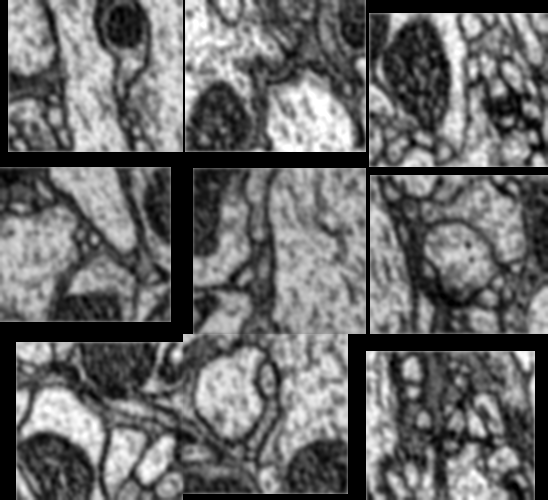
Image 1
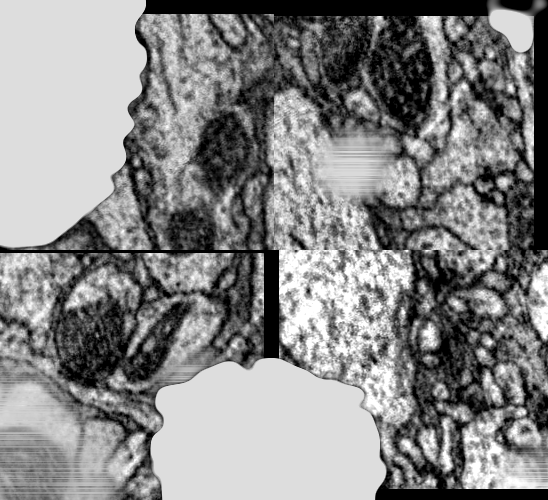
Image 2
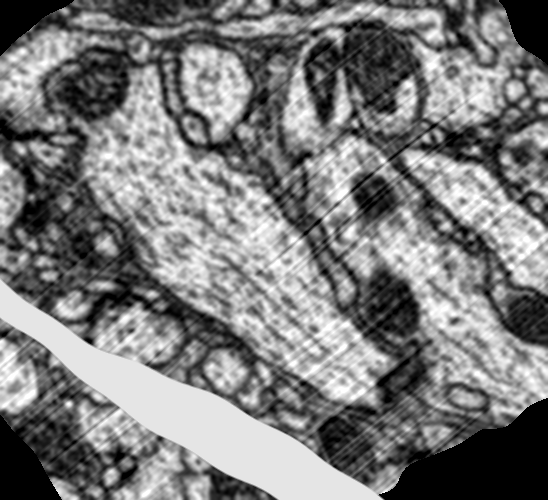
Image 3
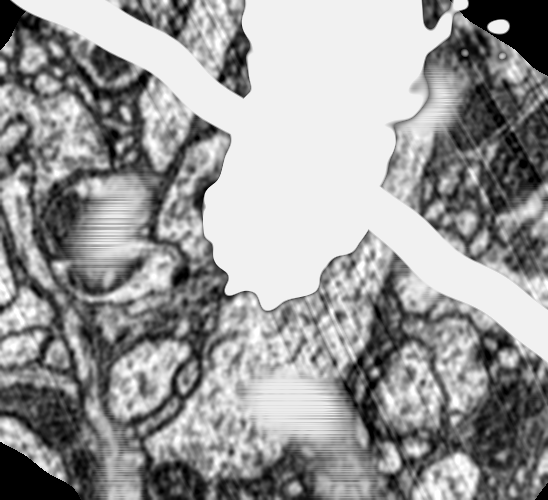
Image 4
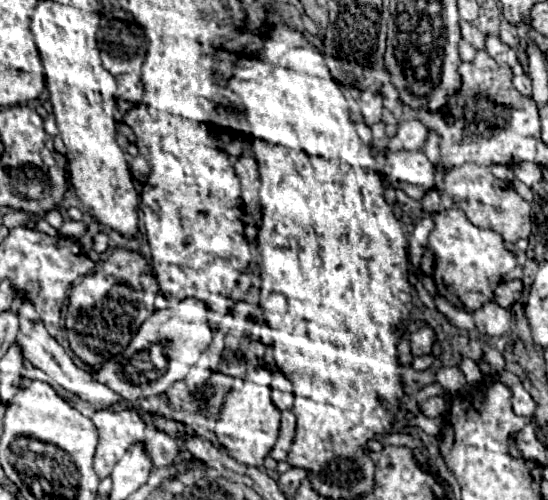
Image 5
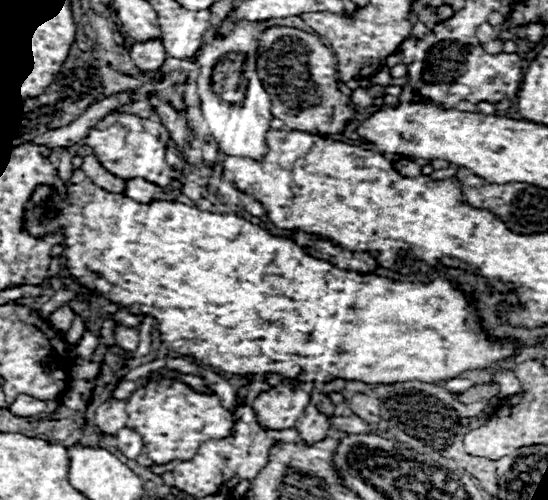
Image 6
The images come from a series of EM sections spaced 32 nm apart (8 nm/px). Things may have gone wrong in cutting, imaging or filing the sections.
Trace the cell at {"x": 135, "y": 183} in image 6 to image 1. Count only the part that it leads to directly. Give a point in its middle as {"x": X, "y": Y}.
{"x": 267, "y": 375}

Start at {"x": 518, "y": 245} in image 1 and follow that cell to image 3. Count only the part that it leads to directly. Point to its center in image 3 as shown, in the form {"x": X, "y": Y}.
{"x": 115, "y": 430}

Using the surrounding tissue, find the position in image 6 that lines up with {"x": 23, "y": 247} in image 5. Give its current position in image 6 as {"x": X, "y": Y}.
{"x": 390, "y": 27}

